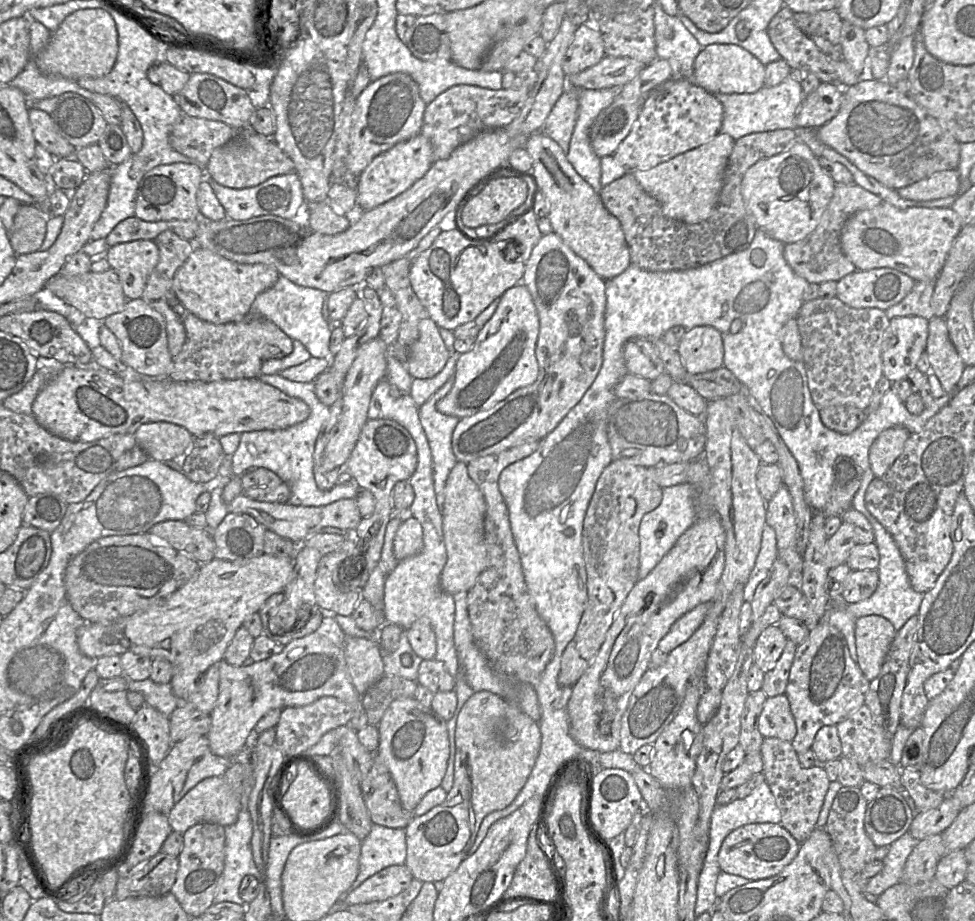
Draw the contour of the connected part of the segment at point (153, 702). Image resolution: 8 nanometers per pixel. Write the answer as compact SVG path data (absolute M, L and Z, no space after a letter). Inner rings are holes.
M150 678L142 681L129 681L128 691L140 692L148 704L169 717L179 705L179 700L174 695L170 682L157 684Z

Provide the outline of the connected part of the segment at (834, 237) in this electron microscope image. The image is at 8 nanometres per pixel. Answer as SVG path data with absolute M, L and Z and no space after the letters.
M836 184L833 197L824 211L819 225L803 240L785 244L784 258L792 270L809 283L820 285L825 281L839 281L856 271L855 265L844 254L841 247L841 233L847 220L855 213L872 209L882 203L882 199L858 184Z

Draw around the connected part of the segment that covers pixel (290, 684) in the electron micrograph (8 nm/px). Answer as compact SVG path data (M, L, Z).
M317 632L293 640L279 654L249 666L232 666L222 659L217 668L218 698L210 713L211 726L206 735L212 753L217 756L239 761L238 754L249 733L266 713L272 709L305 706L324 696L336 697L353 708L348 725L355 731L368 725L362 696L350 681L343 647L335 646Z

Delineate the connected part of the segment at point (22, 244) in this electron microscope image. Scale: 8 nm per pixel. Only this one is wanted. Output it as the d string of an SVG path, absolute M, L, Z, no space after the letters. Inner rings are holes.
M21 205L9 232L11 245L18 256L41 249L46 237L49 217L47 210L38 205Z

